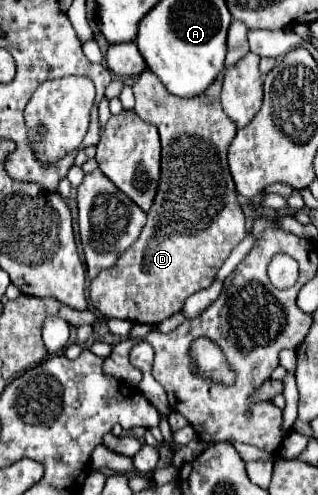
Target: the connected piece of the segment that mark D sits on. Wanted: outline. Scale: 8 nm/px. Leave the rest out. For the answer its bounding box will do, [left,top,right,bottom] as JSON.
[89,72,247,324]

